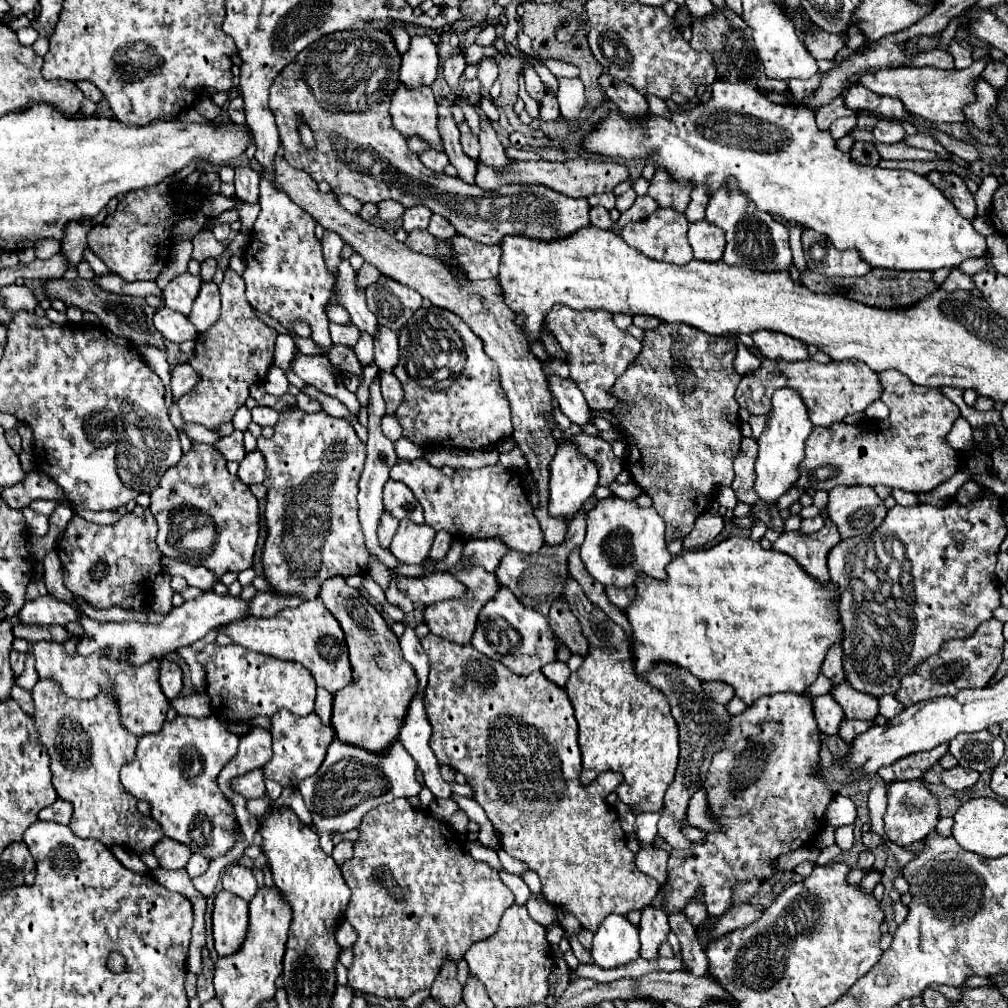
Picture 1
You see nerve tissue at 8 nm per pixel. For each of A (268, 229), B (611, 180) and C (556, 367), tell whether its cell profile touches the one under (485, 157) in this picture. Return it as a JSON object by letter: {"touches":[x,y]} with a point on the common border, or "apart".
{"A":"apart","B":{"touches":[494,168]},"C":"apart"}

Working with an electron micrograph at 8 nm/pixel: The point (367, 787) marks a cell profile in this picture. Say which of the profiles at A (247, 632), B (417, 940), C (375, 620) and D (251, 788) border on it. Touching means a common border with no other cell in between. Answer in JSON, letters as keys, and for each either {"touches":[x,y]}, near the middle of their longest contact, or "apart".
{"A":"apart","B":{"touches":[378,806]},"C":{"touches":[365,748]},"D":"apart"}

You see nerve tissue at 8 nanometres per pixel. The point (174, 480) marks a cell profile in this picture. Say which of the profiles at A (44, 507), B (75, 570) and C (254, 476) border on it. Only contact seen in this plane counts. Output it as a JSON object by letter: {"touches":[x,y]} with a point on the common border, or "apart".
{"A":"apart","B":{"touches":[157,530]},"C":{"touches":[242,481]}}

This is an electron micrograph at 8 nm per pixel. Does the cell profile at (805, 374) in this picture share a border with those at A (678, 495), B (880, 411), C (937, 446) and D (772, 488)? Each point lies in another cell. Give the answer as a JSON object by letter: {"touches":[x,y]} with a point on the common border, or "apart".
{"A":{"touches":[735,391]},"B":{"touches":[872,403]},"C":{"touches":[881,385]},"D":{"touches":[798,395]}}

